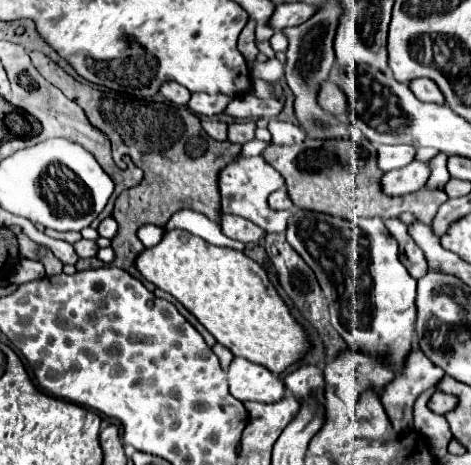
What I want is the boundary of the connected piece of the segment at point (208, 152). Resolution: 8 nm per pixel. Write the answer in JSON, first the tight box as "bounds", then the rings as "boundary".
{"bounds":[30,51,242,289],"boundary":[[[32,51],[30,59],[46,81],[56,85],[68,99],[74,99],[86,111],[90,123],[108,135],[108,139],[112,141],[112,149],[118,155],[130,155],[134,165],[144,169],[144,177],[138,187],[122,191],[116,199],[112,217],[118,221],[120,229],[118,235],[112,239],[112,249],[116,251],[116,259],[112,265],[128,271],[148,289],[154,289],[154,285],[148,283],[134,267],[136,257],[146,249],[136,235],[138,229],[146,223],[164,227],[168,219],[180,209],[198,211],[208,219],[220,223],[222,211],[218,173],[240,155],[242,145],[234,145],[230,141],[216,141],[208,133],[204,135],[200,119],[190,113],[188,107],[154,101],[140,101],[140,105],[136,107],[136,101],[118,99],[118,95],[104,93],[96,87],[76,81],[40,51]]]}

